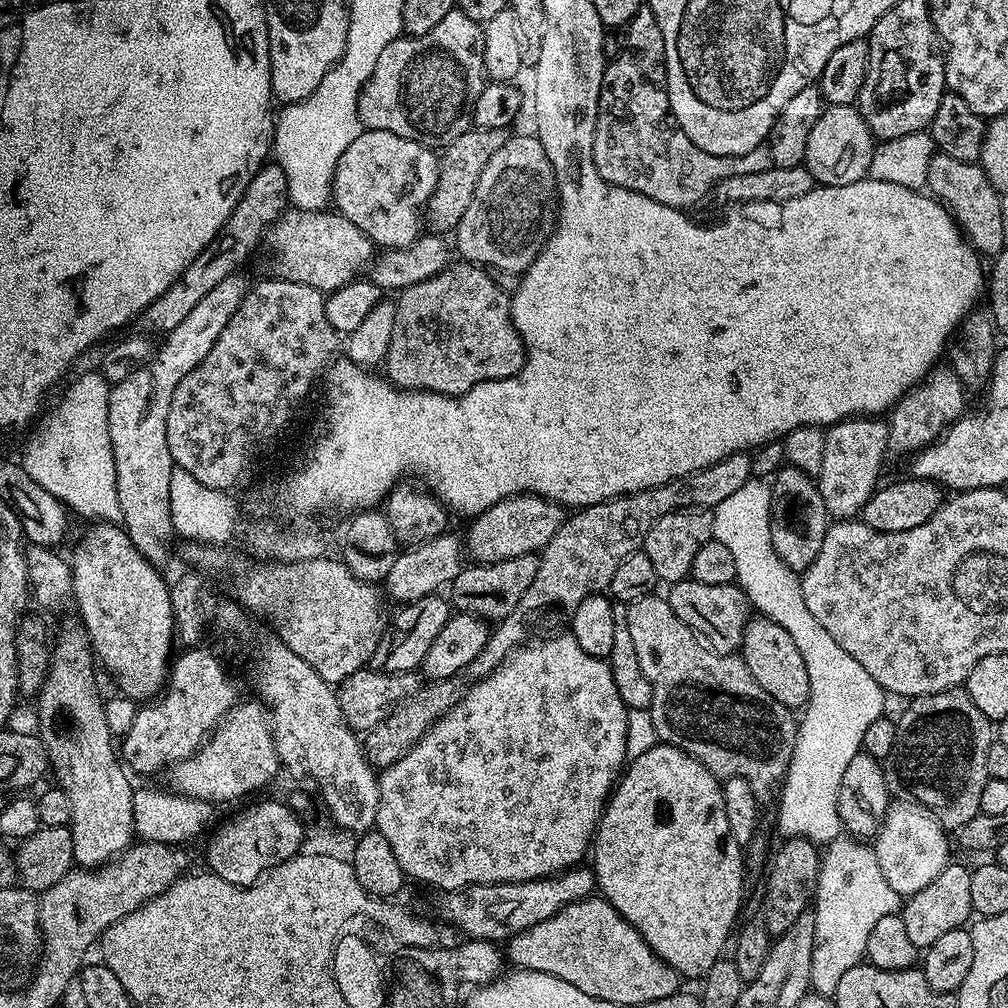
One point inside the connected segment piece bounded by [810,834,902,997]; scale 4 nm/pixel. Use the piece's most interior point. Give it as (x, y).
(852, 893)

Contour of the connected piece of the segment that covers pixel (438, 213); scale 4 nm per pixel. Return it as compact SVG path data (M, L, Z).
M475 126L461 134L457 140L450 142L439 157L440 173L436 189L426 205L426 224L433 233L455 233L462 214L466 214L466 206L470 206L470 198L474 198L474 186L478 186L478 178L482 178L482 170L486 170L486 162L490 162L501 146L508 141L509 133L503 128L477 128Z

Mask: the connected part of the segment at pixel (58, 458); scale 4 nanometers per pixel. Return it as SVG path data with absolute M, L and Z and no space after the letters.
M99 371L82 373L65 390L56 409L35 425L36 433L29 438L22 457L26 474L30 474L42 490L50 490L50 494L61 500L65 508L75 515L77 512L80 516L89 516L92 522L120 520L114 450L108 421L111 393L108 379Z

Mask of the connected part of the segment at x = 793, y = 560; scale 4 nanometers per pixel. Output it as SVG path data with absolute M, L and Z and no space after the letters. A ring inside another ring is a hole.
M784 466L771 477L770 487L772 490L770 534L774 550L778 550L778 558L782 558L782 562L786 562L790 570L802 574L814 562L814 558L818 558L818 550L822 550L822 538L826 538L826 530L830 523L826 502L822 502L820 485L802 469Z

